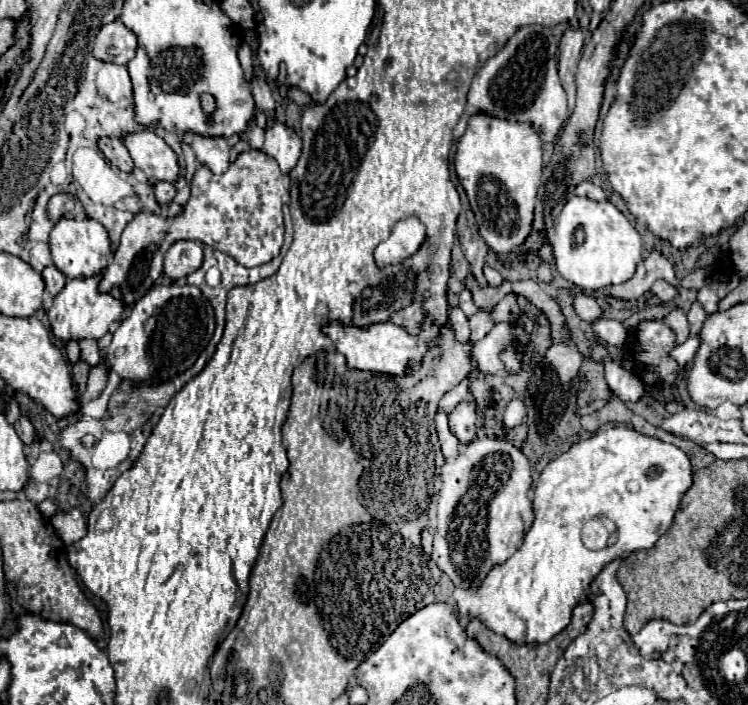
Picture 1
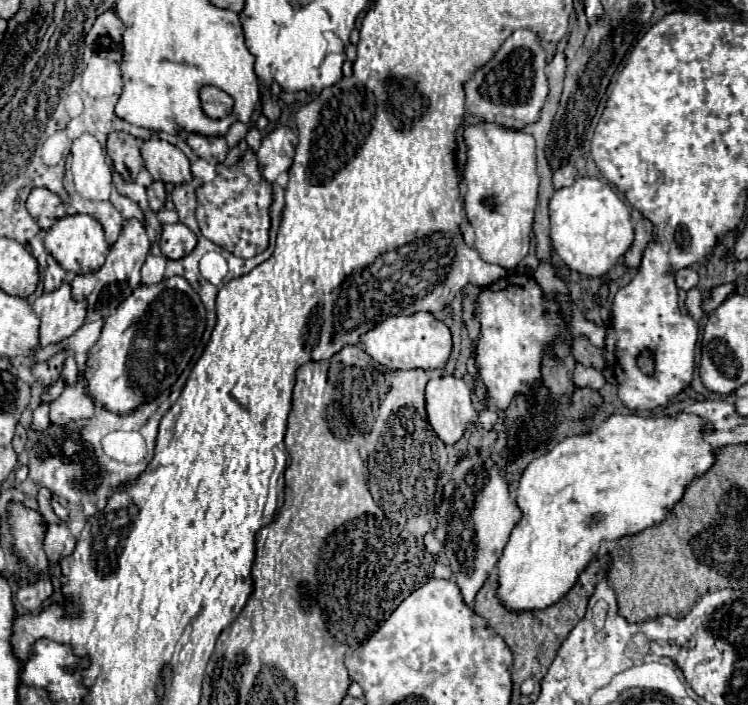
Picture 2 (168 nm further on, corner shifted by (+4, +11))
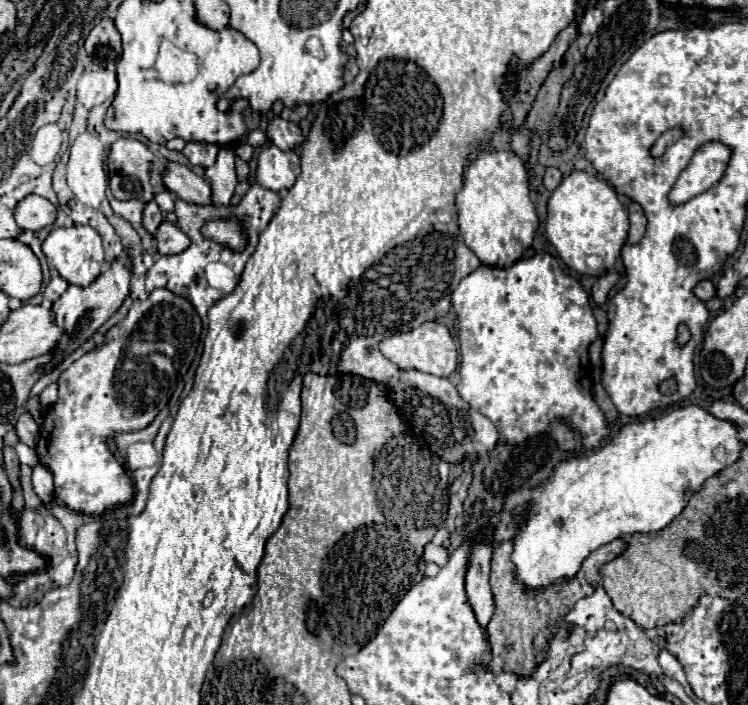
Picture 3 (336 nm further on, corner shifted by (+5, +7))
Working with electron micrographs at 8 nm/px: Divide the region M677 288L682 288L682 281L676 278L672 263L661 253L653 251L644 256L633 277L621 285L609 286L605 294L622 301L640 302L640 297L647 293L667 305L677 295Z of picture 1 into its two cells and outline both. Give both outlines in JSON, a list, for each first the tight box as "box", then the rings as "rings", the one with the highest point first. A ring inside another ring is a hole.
[{"box":[605,251,682,302],"rings":[[[653,251],[644,256],[633,277],[621,285],[609,286],[605,294],[622,301],[640,302],[640,297],[644,297],[646,293],[647,296],[650,295],[652,284],[657,279],[665,279],[674,288],[682,288],[682,281],[676,278],[672,263],[661,253]]]},{"box":[650,279,677,305],"rings":[[[657,279],[652,284],[650,295],[656,296],[660,299],[661,303],[667,305],[667,302],[671,301],[677,295],[677,288],[667,283],[665,279]]]}]

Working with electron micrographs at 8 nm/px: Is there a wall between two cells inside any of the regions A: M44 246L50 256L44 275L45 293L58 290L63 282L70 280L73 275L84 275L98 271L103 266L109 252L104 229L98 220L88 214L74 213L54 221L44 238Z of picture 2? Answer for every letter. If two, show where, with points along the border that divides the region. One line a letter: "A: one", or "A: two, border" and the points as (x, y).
A: two, border (50, 258), (53, 258), (70, 276)

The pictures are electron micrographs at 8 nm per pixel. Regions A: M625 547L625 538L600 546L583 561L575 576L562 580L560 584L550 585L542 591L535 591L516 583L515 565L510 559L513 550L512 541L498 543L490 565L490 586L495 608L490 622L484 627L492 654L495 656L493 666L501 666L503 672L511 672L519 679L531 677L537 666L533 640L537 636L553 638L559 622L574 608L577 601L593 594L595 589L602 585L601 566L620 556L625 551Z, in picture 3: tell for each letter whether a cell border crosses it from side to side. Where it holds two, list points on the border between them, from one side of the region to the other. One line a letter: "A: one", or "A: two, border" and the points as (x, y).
A: one

